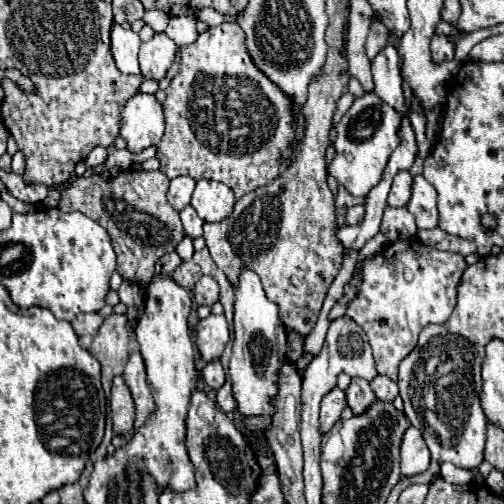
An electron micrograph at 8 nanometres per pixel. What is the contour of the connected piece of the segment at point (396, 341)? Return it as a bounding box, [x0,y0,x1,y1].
[346,237,466,381]

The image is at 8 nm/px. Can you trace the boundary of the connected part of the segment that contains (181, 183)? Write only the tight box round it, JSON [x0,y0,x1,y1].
[168,177,196,211]

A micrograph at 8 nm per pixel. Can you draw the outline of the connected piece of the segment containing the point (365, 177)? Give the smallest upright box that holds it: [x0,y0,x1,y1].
[328,93,398,197]

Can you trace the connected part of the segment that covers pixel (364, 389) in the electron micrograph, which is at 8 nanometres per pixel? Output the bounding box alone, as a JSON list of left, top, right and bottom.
[346,377,376,415]

